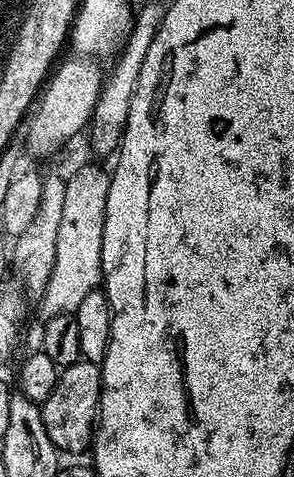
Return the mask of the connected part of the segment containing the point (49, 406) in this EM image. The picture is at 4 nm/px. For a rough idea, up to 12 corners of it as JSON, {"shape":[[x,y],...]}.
{"shape":[[64,366],[40,405],[62,454],[93,444],[101,410],[101,367]]}

